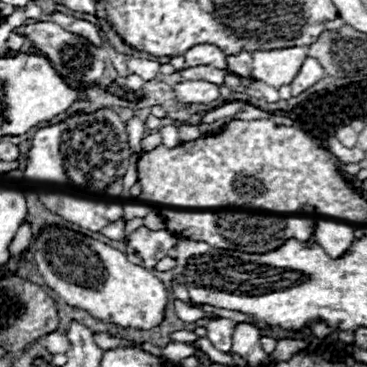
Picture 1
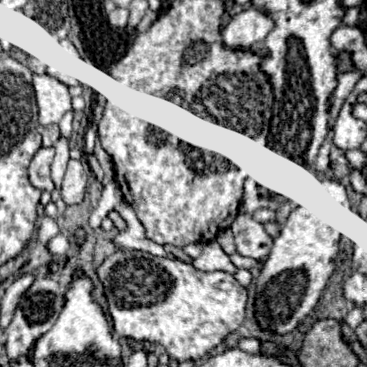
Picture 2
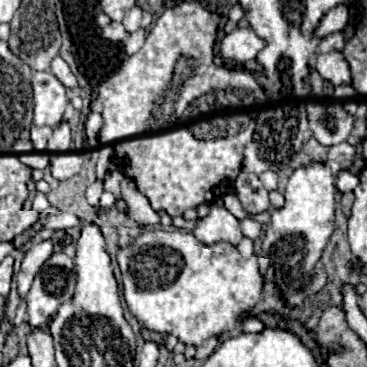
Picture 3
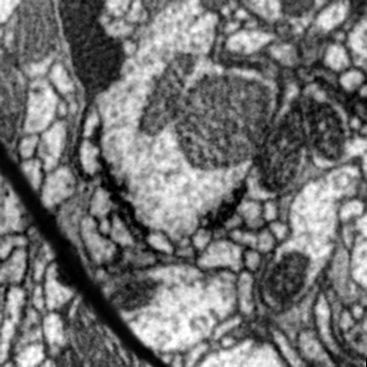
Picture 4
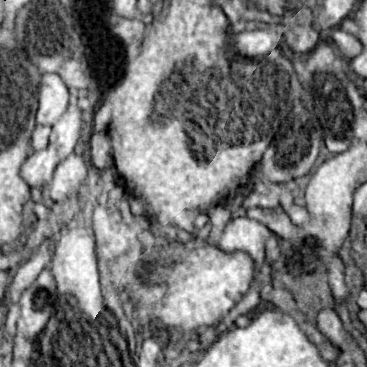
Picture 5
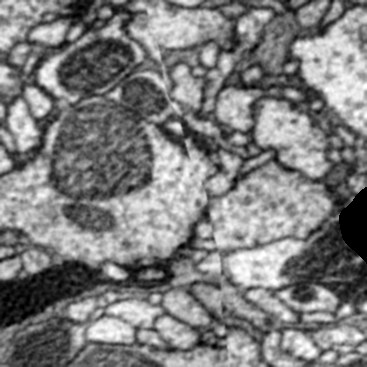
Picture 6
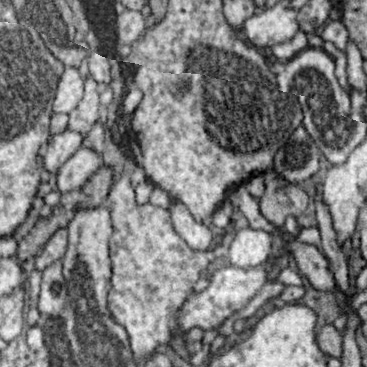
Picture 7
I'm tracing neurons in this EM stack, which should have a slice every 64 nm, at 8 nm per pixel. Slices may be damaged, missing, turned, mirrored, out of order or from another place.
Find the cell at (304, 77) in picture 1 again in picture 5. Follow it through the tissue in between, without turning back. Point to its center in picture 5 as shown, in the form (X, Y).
(71, 74)

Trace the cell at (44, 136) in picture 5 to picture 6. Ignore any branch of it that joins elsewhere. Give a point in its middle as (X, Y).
(144, 336)

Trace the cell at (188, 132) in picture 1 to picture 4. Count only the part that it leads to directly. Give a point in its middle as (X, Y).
(104, 251)

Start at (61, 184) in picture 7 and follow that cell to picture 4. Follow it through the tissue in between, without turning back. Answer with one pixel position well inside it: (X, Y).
(59, 187)

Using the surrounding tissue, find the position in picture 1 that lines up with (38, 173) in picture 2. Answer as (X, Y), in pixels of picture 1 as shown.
(201, 52)

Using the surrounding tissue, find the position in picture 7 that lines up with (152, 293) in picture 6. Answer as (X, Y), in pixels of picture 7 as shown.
(99, 138)

